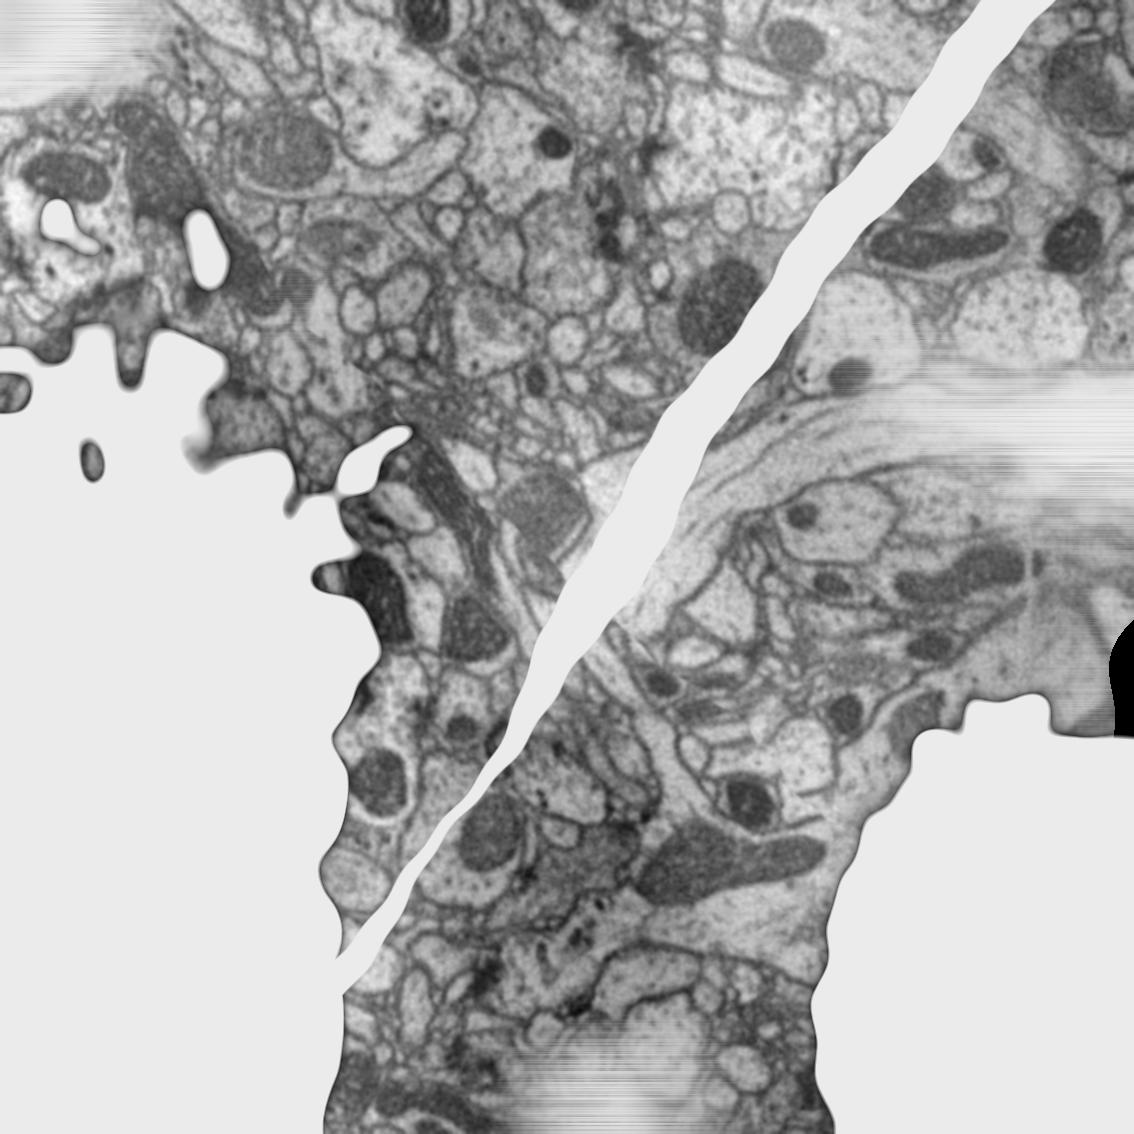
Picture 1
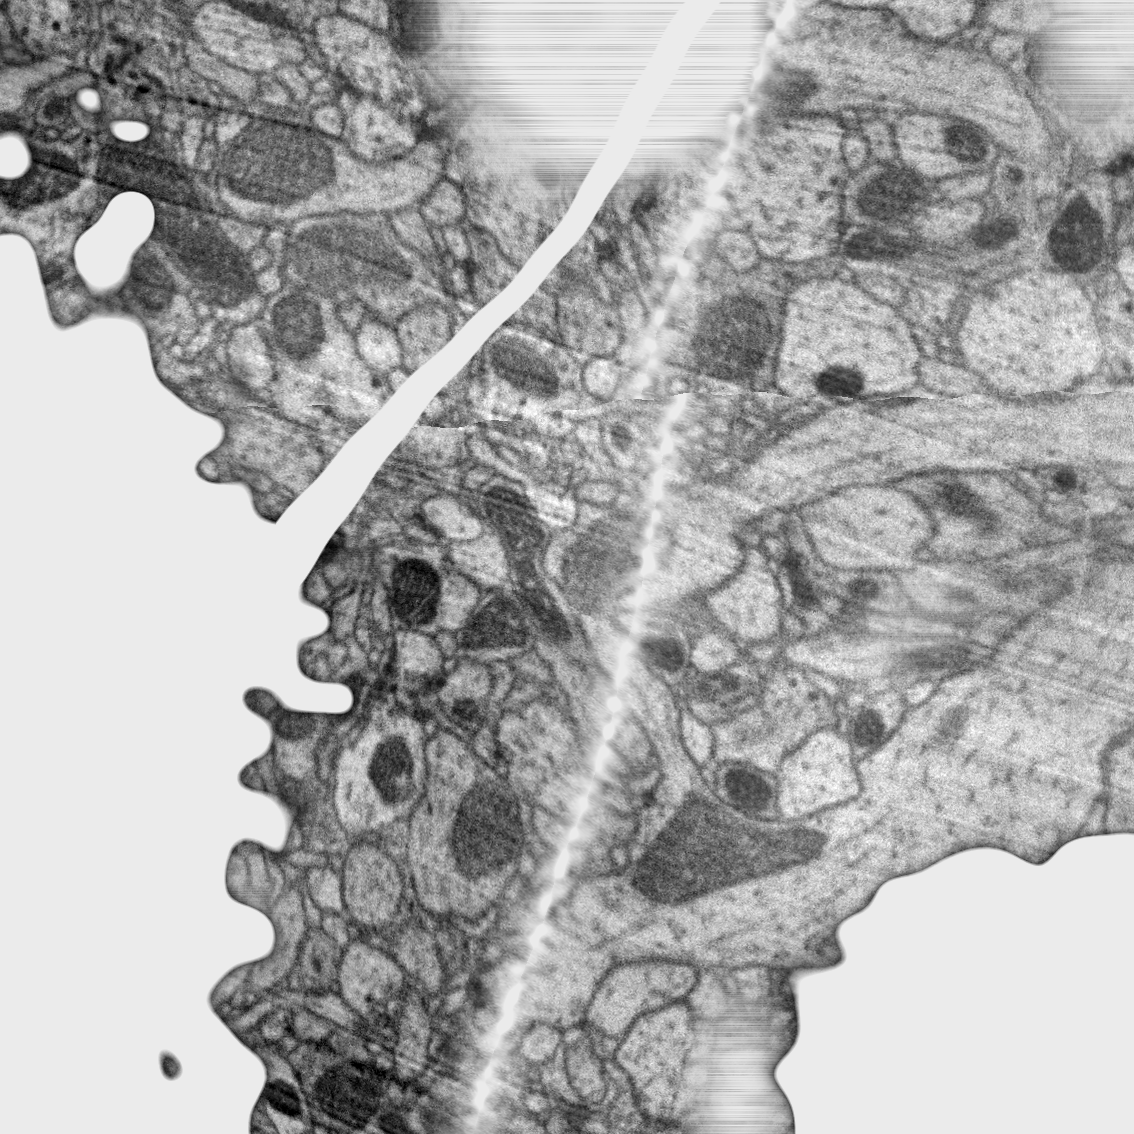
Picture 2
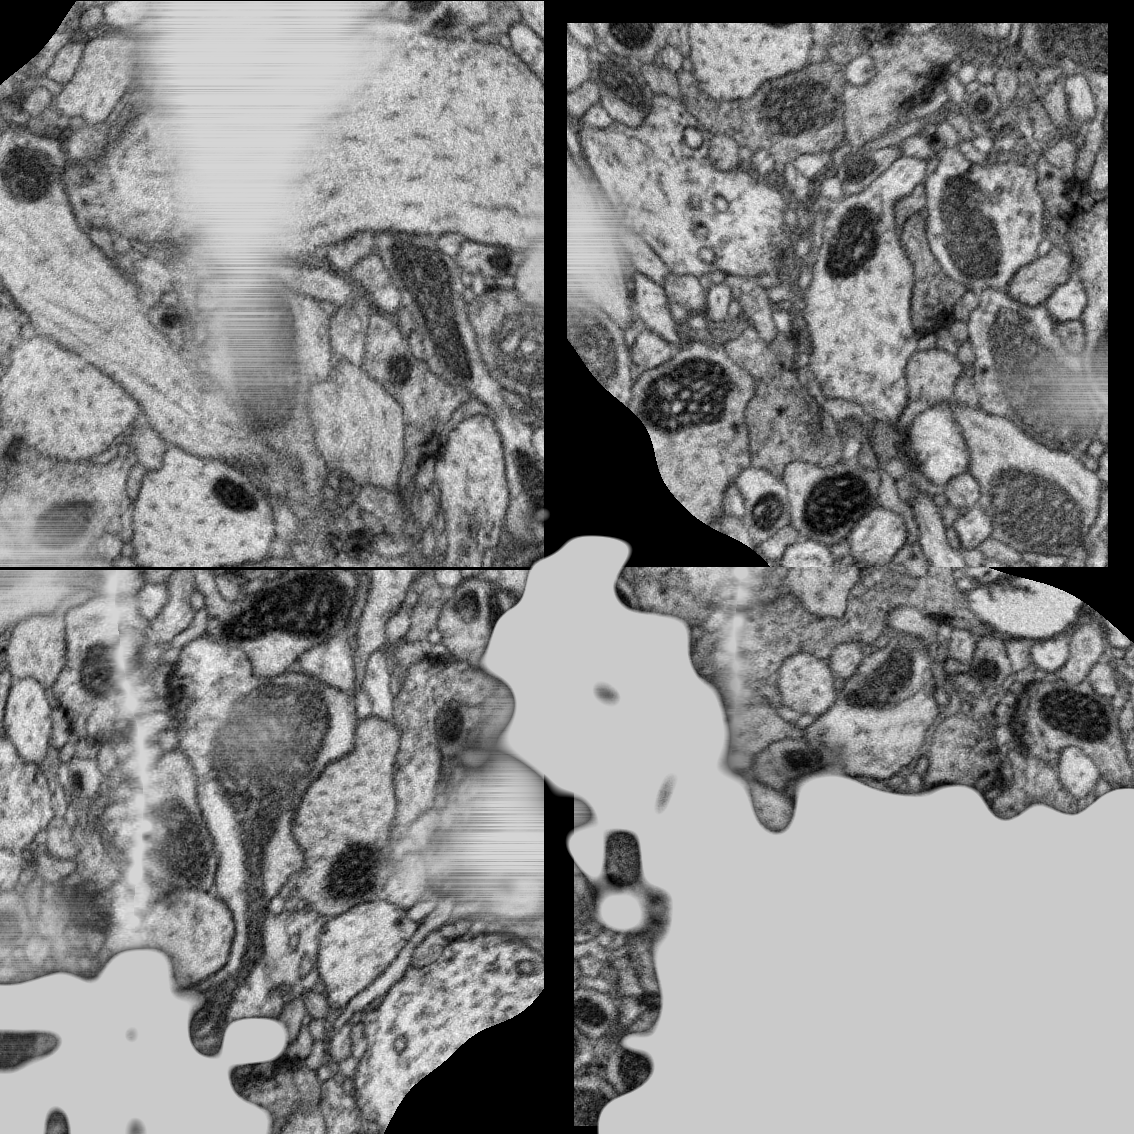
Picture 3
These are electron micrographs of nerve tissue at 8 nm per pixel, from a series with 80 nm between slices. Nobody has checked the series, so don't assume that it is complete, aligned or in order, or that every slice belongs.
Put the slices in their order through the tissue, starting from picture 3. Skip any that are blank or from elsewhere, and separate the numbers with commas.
3, 2, 1

